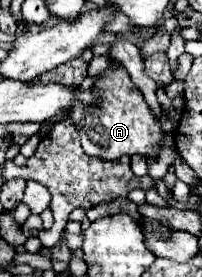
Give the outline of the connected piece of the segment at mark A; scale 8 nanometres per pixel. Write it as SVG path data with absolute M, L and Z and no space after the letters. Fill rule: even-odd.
M93 57L89 63L89 75L99 75L93 91L99 95L97 107L75 107L69 115L81 137L81 145L87 155L101 157L105 161L121 159L123 155L141 155L145 161L157 159L161 149L163 131L157 117L151 113L141 91L129 79L125 67L109 69L109 57Z

